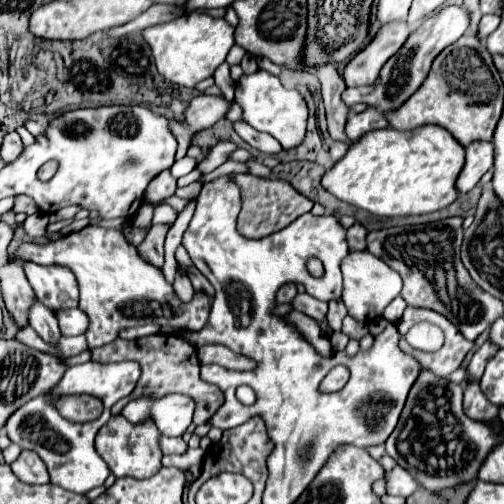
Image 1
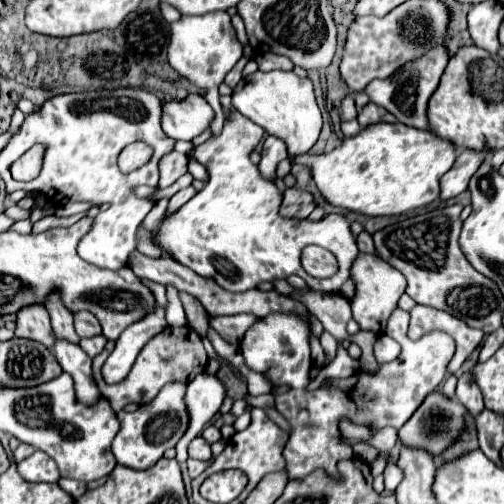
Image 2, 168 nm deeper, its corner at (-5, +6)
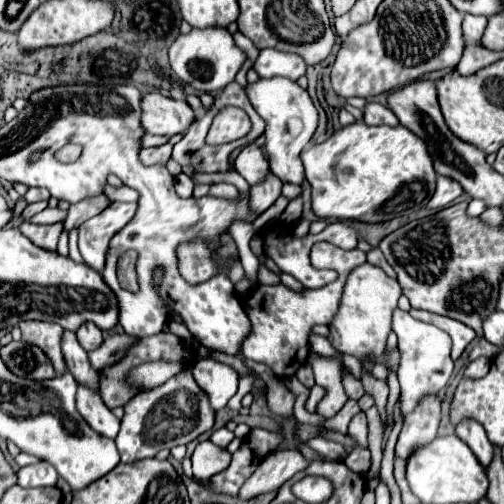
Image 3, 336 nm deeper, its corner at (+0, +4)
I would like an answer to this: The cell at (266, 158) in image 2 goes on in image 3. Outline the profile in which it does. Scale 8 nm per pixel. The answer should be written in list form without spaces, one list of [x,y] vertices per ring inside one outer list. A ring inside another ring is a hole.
[[[270,174],[262,184],[256,184],[252,186],[250,190],[250,212],[254,214],[264,214],[280,196],[280,190],[282,190],[282,182]]]

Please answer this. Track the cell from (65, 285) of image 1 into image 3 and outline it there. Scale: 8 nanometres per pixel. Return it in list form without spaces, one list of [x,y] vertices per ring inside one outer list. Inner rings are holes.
[[[64,332],[62,352],[64,352],[64,358],[66,358],[68,372],[76,378],[76,382],[86,386],[86,388],[92,388],[94,392],[100,392],[100,372],[90,366],[88,354],[78,344],[74,332]]]

